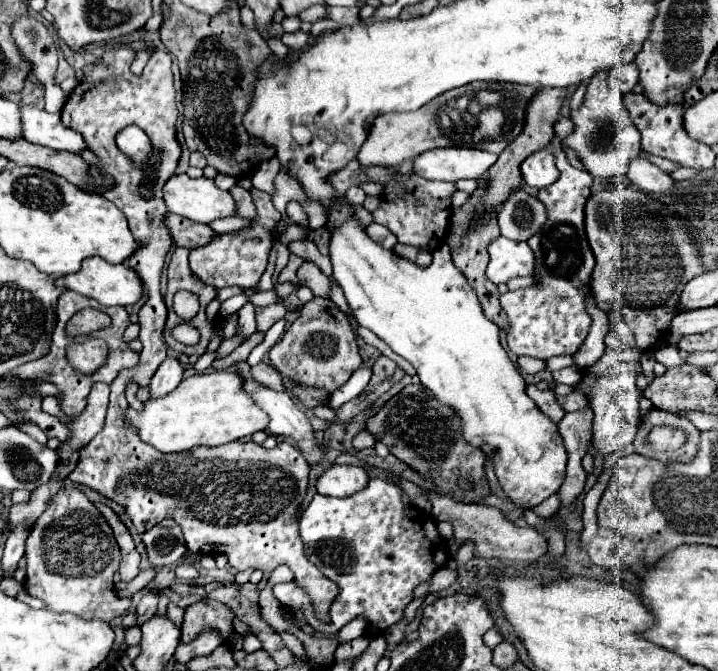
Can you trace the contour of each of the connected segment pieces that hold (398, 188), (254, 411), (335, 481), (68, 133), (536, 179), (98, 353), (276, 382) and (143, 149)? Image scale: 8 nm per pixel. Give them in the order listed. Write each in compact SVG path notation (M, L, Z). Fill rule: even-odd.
M416 174L397 175L399 184L387 186L385 196L381 196L381 206L373 212L377 224L387 226L399 242L419 246L425 250L435 250L447 232L447 223L451 215L451 194L457 190L449 182L429 182Z
M235 372L195 374L163 398L145 400L143 410L127 408L125 424L135 428L139 438L161 452L183 452L195 446L219 446L251 436L269 424L267 414L243 392Z
M333 464L327 470L323 470L323 474L315 482L315 488L319 494L345 498L365 488L367 482L369 482L369 476L363 468Z
M21 104L19 112L21 112L21 134L27 142L75 154L79 154L85 148L81 134L65 128L59 114L49 114L37 104Z
M545 146L537 152L533 152L533 156L527 156L525 162L521 164L521 174L523 174L523 182L535 188L543 188L553 184L559 178L559 170L555 168L553 160L551 160L551 152L553 148Z
M99 340L71 344L67 350L71 366L83 374L91 374L95 368L99 368L105 362L105 354L107 354L107 346L105 342L99 342Z
M261 362L261 364L253 366L251 372L253 372L253 376L255 376L261 384L265 384L265 386L269 386L269 388L273 388L273 390L285 390L283 378L281 378L281 374L279 374L273 366Z
M127 126L123 128L117 136L115 136L117 148L125 154L127 160L133 160L133 164L141 164L145 154L151 152L151 144L149 144L149 136L145 136L145 132L137 126Z

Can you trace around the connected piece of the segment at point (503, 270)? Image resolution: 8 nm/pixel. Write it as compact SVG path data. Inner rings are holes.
M495 238L489 246L487 276L493 284L507 282L515 276L533 276L533 252L527 242L515 242L509 238Z

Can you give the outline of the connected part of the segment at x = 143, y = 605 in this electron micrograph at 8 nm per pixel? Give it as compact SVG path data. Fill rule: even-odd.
M145 594L141 598L141 602L135 608L135 616L137 616L137 624L141 626L145 620L149 620L153 614L157 612L157 596L153 594Z

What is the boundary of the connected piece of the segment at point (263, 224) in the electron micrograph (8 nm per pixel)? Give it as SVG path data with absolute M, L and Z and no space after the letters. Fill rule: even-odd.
M251 188L251 196L253 196L253 204L257 208L257 216L251 220L251 224L247 228L229 232L229 234L217 234L209 244L205 244L205 248L195 248L189 254L191 272L209 286L251 288L259 282L261 274L267 268L267 256L273 246L273 226L281 220L281 214L275 210L271 196L267 192Z

